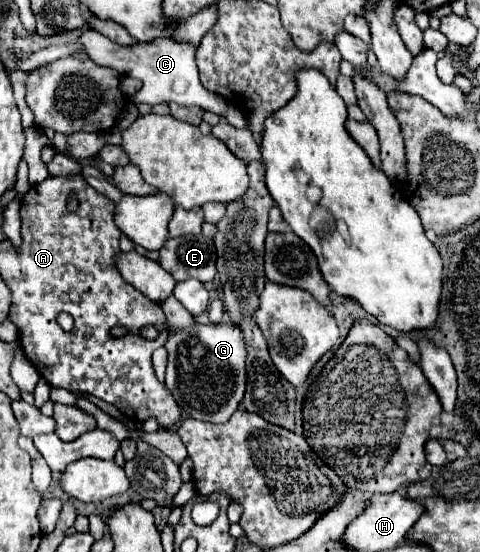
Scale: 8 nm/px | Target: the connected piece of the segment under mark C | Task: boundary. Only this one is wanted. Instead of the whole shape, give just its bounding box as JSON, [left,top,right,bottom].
[77,30,247,128]

